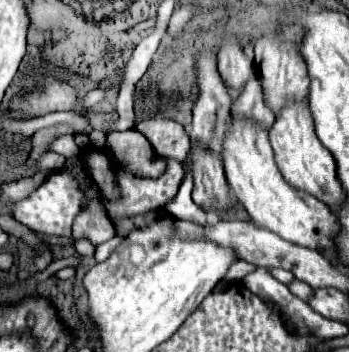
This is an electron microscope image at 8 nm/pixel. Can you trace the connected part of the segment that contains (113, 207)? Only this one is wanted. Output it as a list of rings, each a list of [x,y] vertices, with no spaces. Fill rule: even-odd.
[[[164,158],[166,160],[166,170],[160,178],[138,178],[136,174],[132,174],[126,166],[120,166],[116,168],[116,184],[120,188],[120,194],[116,200],[110,200],[106,198],[106,194],[96,188],[96,200],[100,200],[108,220],[116,222],[116,220],[122,220],[122,218],[130,218],[130,216],[138,216],[138,214],[146,214],[150,210],[164,210],[166,204],[178,194],[178,188],[180,188],[180,182],[184,178],[184,166],[182,162],[174,160],[174,158]]]

